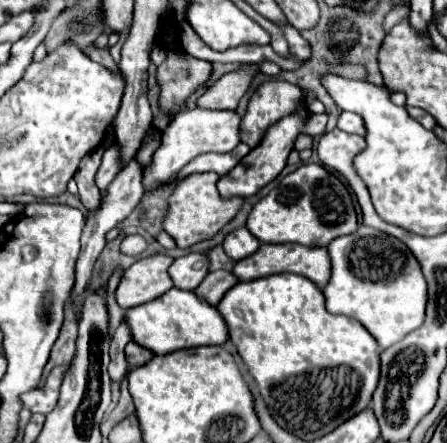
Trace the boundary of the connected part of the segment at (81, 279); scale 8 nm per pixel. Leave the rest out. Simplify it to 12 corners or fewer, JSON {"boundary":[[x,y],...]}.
{"boundary":[[132,160],[86,218],[74,294],[84,294],[106,232],[144,196]]}

